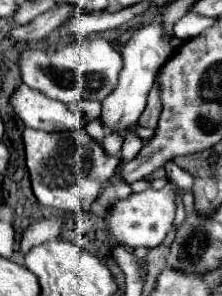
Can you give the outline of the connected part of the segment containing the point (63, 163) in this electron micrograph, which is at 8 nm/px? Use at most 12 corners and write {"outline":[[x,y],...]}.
{"outline":[[24,128],[42,206],[90,212],[120,160],[86,132]]}

